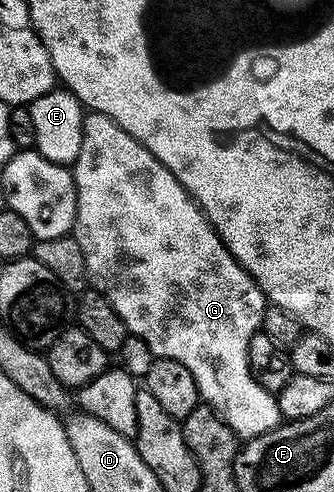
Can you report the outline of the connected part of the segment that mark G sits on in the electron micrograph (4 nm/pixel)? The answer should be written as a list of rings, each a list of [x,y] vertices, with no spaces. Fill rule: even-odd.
[[[97,114],[86,116],[82,149],[78,155],[78,161],[72,166],[72,171],[74,173],[74,185],[78,187],[76,228],[77,231],[82,231],[77,239],[80,242],[80,250],[84,250],[86,271],[93,287],[97,291],[103,292],[106,295],[107,302],[116,310],[116,314],[120,314],[127,333],[131,336],[144,338],[144,342],[148,342],[148,346],[154,352],[155,357],[175,360],[180,362],[180,366],[187,368],[192,374],[192,378],[196,378],[199,397],[225,420],[227,426],[234,431],[235,436],[249,438],[259,436],[275,428],[282,420],[275,393],[264,390],[264,386],[260,386],[260,382],[256,382],[256,378],[252,378],[248,366],[248,342],[252,342],[252,338],[262,327],[264,310],[268,307],[268,301],[263,292],[259,290],[258,283],[238,265],[236,258],[232,258],[232,254],[226,249],[221,238],[218,237],[218,231],[215,230],[210,220],[204,215],[196,215],[199,207],[198,203],[194,201],[194,197],[139,140],[129,136],[115,120],[109,120],[107,116]],[[90,164],[94,164],[94,184],[90,181]]]

